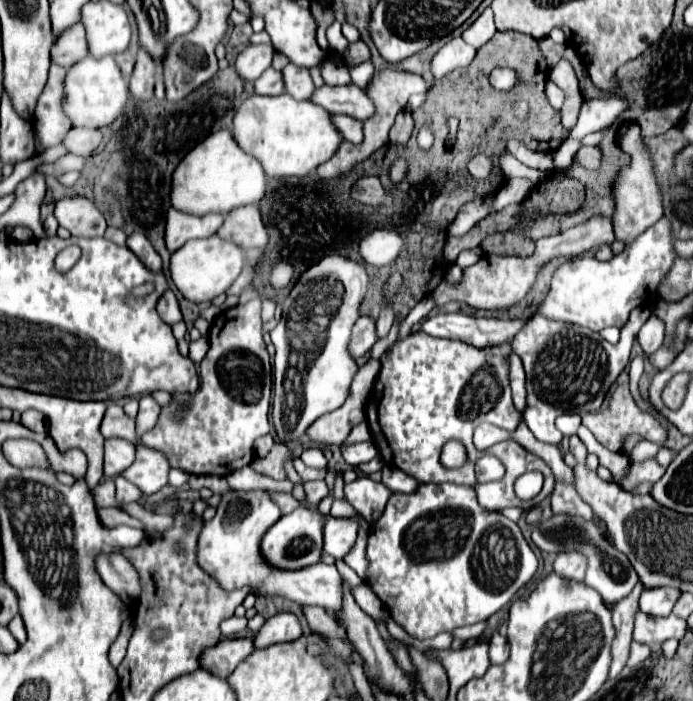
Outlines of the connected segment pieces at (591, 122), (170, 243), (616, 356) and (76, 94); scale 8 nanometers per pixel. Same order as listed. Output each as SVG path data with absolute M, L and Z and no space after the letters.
M622 97L584 101L580 117L578 117L578 125L570 133L570 139L576 141L576 137L580 139L592 131L600 131L600 129L612 125L614 119L626 109L628 109L628 103Z
M170 209L166 213L166 249L174 253L190 239L210 237L222 225L222 215L208 213L208 215L190 215L178 209Z
M540 315L532 317L526 327L510 341L510 347L522 359L526 371L524 421L534 437L538 441L558 445L562 439L554 425L558 415L582 415L598 411L608 389L630 363L632 343L634 335L622 335L620 341L612 345L590 329L562 321L550 321Z
M86 57L72 65L64 79L64 111L70 117L74 127L90 127L100 129L110 125L118 115L122 115L124 105L128 101L128 81L122 77L114 57L92 59Z

